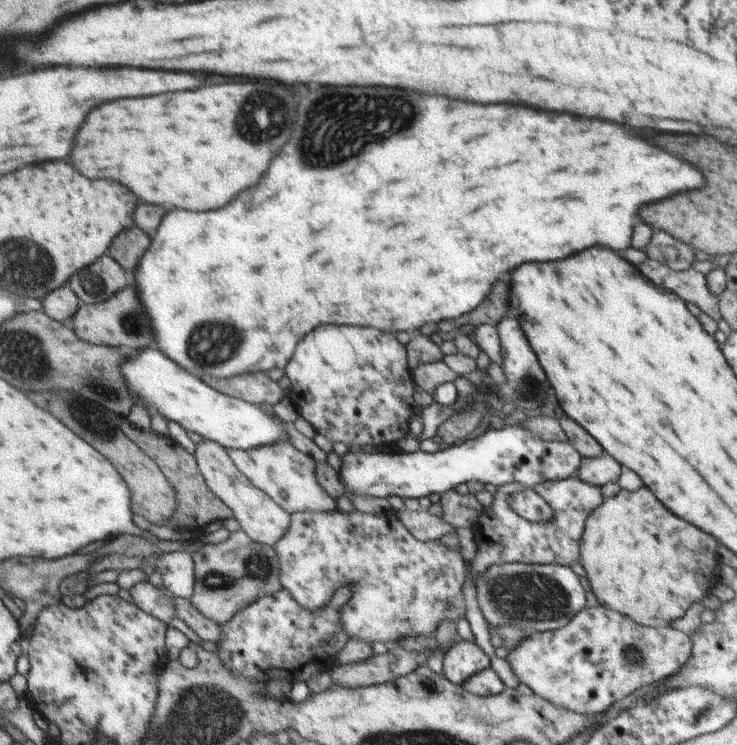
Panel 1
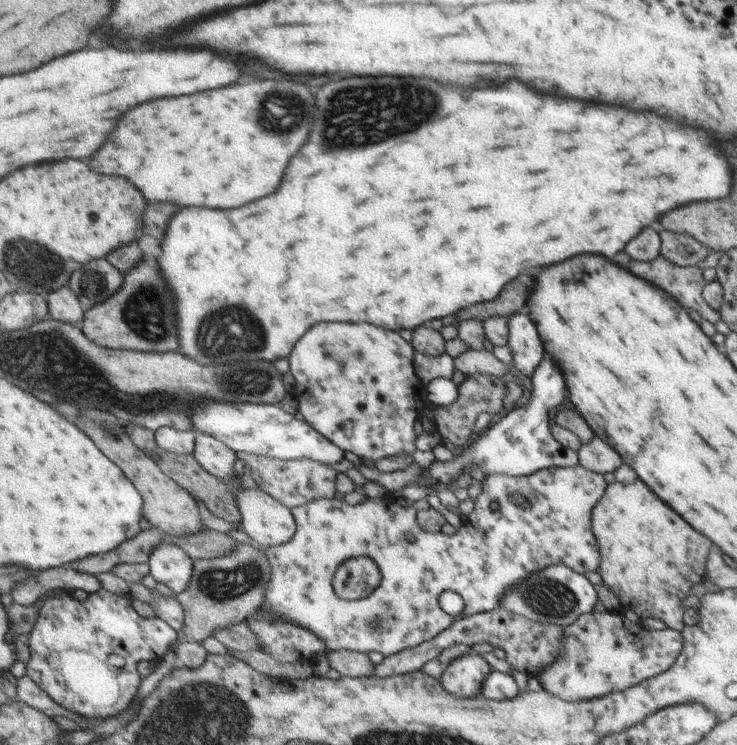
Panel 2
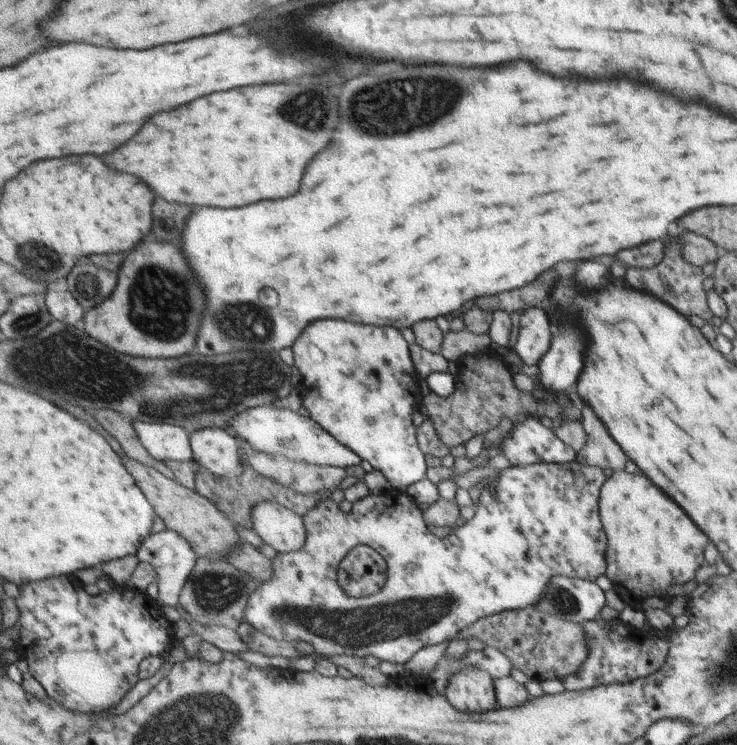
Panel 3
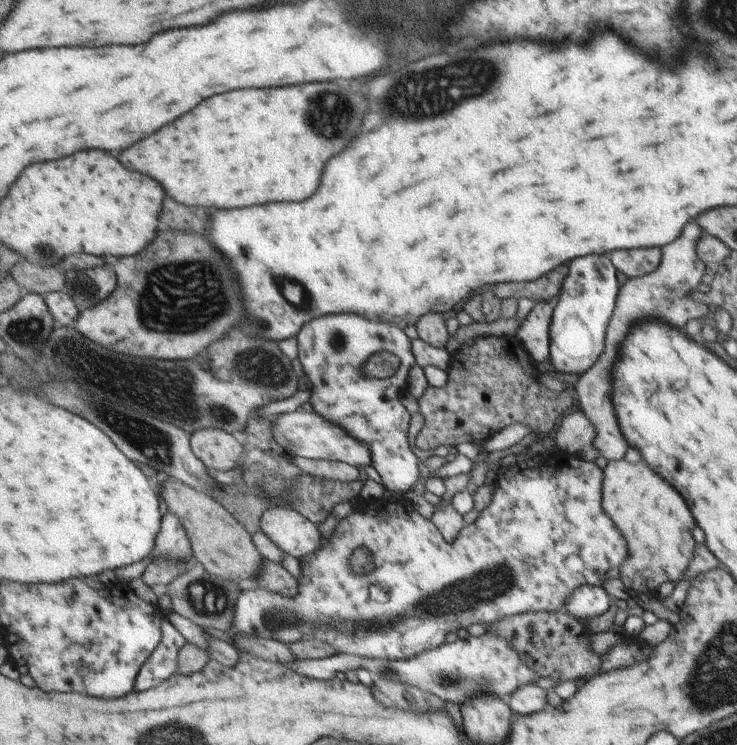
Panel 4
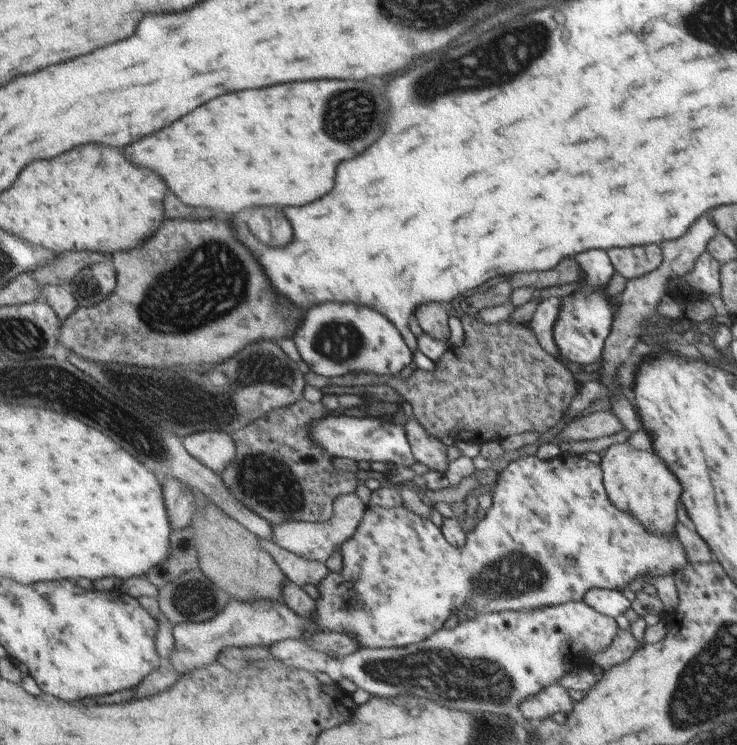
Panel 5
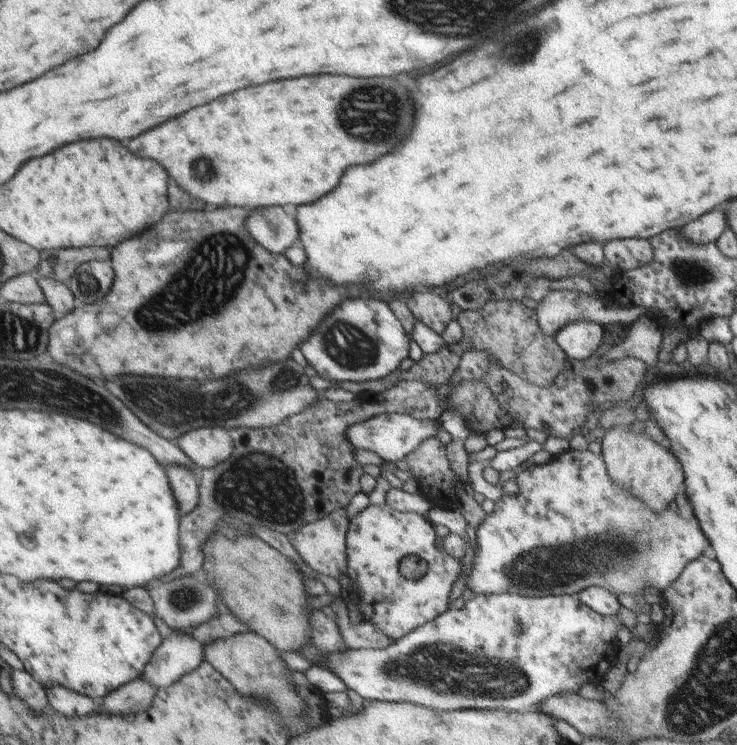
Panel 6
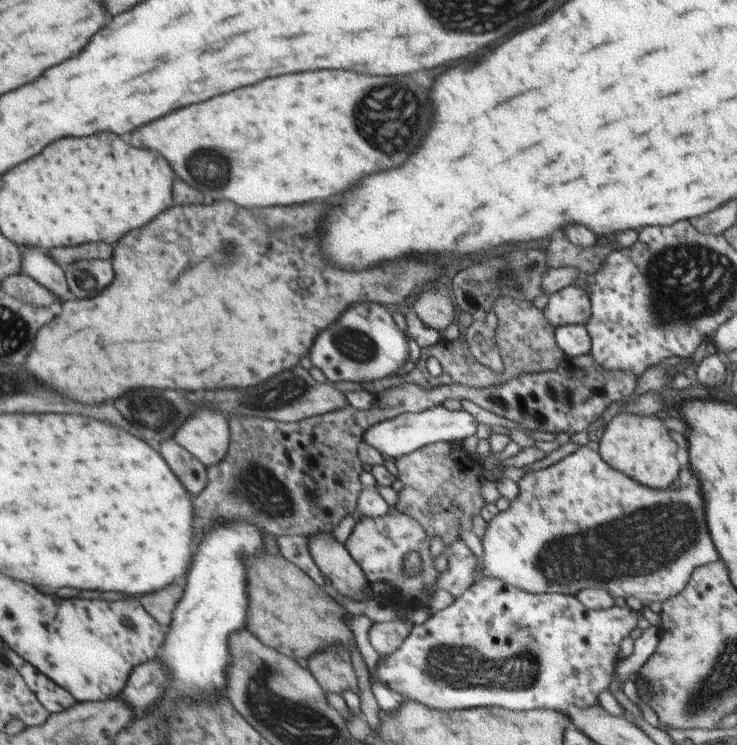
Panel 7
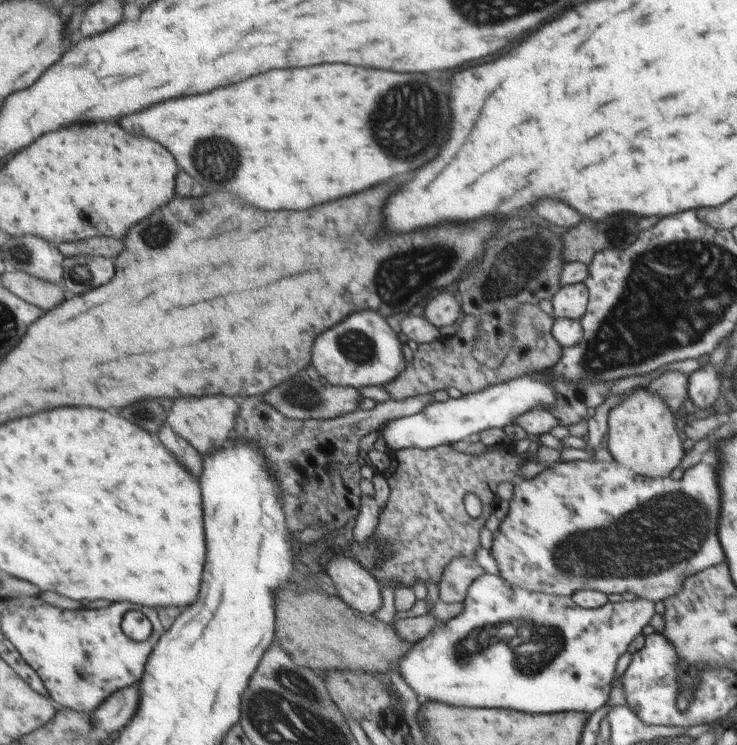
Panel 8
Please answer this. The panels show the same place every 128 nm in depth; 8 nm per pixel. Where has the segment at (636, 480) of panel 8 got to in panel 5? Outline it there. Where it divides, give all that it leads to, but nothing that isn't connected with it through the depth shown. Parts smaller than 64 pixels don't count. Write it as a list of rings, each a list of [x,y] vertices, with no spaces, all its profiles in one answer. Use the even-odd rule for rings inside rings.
[[[562,453],[552,460],[547,460],[538,455],[522,457],[519,460],[512,460],[502,472],[497,475],[497,480],[493,492],[493,505],[486,510],[484,518],[474,526],[474,530],[466,531],[465,543],[462,548],[456,547],[453,543],[449,543],[443,535],[443,529],[440,524],[434,524],[428,516],[420,516],[410,511],[406,507],[398,506],[394,508],[385,509],[384,507],[369,505],[364,512],[364,518],[360,522],[360,526],[356,532],[344,542],[343,551],[343,570],[341,572],[330,572],[329,576],[322,582],[320,591],[321,596],[317,599],[318,614],[316,617],[307,617],[300,612],[296,612],[292,607],[283,602],[262,602],[262,604],[244,604],[238,600],[232,601],[228,608],[214,620],[210,622],[196,623],[196,622],[180,622],[174,629],[174,636],[176,636],[176,650],[168,659],[166,666],[175,665],[178,670],[192,672],[194,668],[206,666],[216,662],[220,652],[223,652],[230,646],[235,647],[272,647],[280,641],[285,640],[308,640],[312,633],[331,630],[332,632],[345,632],[356,640],[356,644],[362,648],[404,648],[410,644],[424,642],[428,640],[432,634],[440,632],[444,626],[444,622],[452,620],[452,616],[458,616],[458,611],[463,608],[467,611],[473,610],[476,614],[486,614],[486,612],[508,612],[508,610],[534,610],[534,608],[544,608],[544,606],[558,606],[559,604],[566,604],[566,602],[580,602],[583,600],[583,595],[595,588],[608,588],[608,590],[620,591],[625,588],[630,582],[644,578],[644,576],[674,576],[676,571],[682,571],[688,563],[688,554],[684,550],[684,546],[678,540],[675,533],[674,536],[658,536],[648,532],[634,516],[620,512],[606,496],[604,484],[602,484],[602,470],[600,464],[595,464],[588,461],[585,455],[571,455]]]

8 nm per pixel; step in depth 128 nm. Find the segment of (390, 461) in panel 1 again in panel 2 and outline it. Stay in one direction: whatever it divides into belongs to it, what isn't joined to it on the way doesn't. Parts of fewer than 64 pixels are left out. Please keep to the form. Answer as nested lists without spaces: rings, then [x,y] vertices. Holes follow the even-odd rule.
[[[547,357],[535,369],[535,373],[530,378],[532,380],[532,397],[525,406],[515,408],[507,415],[502,414],[494,420],[491,428],[474,437],[467,447],[459,449],[452,462],[435,460],[429,469],[422,468],[427,479],[426,485],[439,482],[440,487],[445,488],[463,474],[465,467],[474,464],[480,466],[485,475],[501,473],[510,477],[531,476],[537,471],[551,467],[576,467],[579,465],[578,453],[562,447],[551,434],[548,414],[551,409],[562,405],[567,392],[564,376],[560,376],[560,366],[554,360],[548,360]]]

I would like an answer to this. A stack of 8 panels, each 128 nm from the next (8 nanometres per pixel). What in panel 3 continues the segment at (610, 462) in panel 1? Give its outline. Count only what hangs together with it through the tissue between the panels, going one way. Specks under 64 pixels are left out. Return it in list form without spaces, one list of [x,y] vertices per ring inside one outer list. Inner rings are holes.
[[[586,404],[581,412],[581,423],[587,434],[587,441],[584,448],[576,455],[576,461],[601,469],[610,468],[613,471],[624,469],[628,461],[627,453],[616,444],[614,437],[604,426],[603,420],[600,420],[600,417],[596,416],[592,408],[588,408]]]

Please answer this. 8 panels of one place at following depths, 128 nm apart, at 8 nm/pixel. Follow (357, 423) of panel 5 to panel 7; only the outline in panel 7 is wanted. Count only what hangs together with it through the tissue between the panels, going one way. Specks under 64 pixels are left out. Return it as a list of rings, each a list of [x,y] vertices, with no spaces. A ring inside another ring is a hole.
[[[436,406],[436,408],[429,408],[424,412],[402,413],[400,416],[390,420],[378,422],[378,424],[370,426],[364,432],[362,441],[368,442],[380,454],[386,454],[390,458],[398,459],[403,454],[410,454],[410,452],[430,444],[453,442],[454,440],[460,442],[460,440],[476,434],[478,425],[479,423],[476,418],[464,409],[450,412],[450,410],[446,410],[443,406]]]

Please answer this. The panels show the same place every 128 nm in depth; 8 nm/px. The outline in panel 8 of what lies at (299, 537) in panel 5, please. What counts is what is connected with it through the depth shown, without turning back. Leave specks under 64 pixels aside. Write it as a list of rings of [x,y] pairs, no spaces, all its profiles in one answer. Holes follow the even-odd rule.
[[[342,550],[337,551],[327,564],[327,572],[340,588],[344,600],[356,612],[374,616],[382,608],[381,586],[375,576],[360,566],[354,559],[344,555]]]

